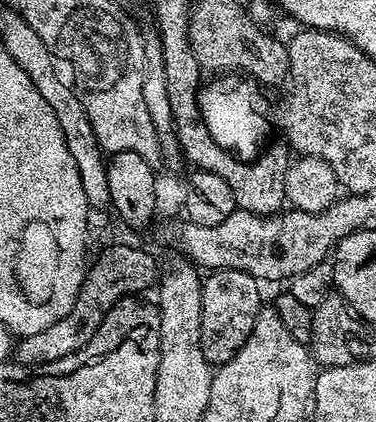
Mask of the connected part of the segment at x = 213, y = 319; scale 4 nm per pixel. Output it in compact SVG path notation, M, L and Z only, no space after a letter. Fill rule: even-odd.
M212 270L202 279L203 307L199 346L207 363L225 363L243 347L245 340L253 332L255 319L261 313L259 286L260 283L243 270Z

